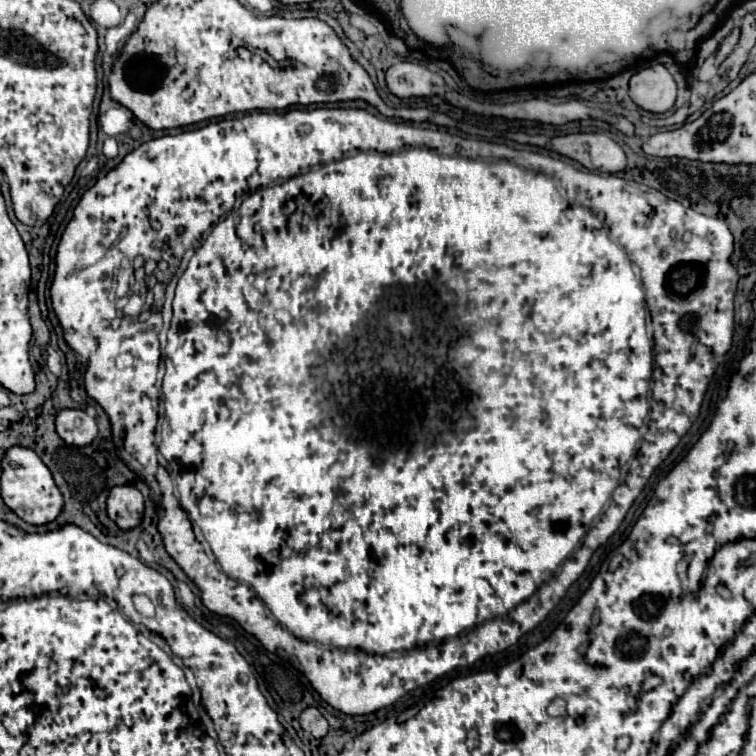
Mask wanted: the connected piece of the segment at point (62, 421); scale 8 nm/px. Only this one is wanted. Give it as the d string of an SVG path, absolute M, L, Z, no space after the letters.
M62 410L56 416L56 432L66 444L82 448L98 436L98 424L84 410Z

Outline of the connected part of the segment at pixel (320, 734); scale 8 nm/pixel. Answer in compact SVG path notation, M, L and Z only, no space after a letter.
M306 708L300 714L300 726L304 732L312 734L314 738L324 738L328 732L328 722L316 708Z

